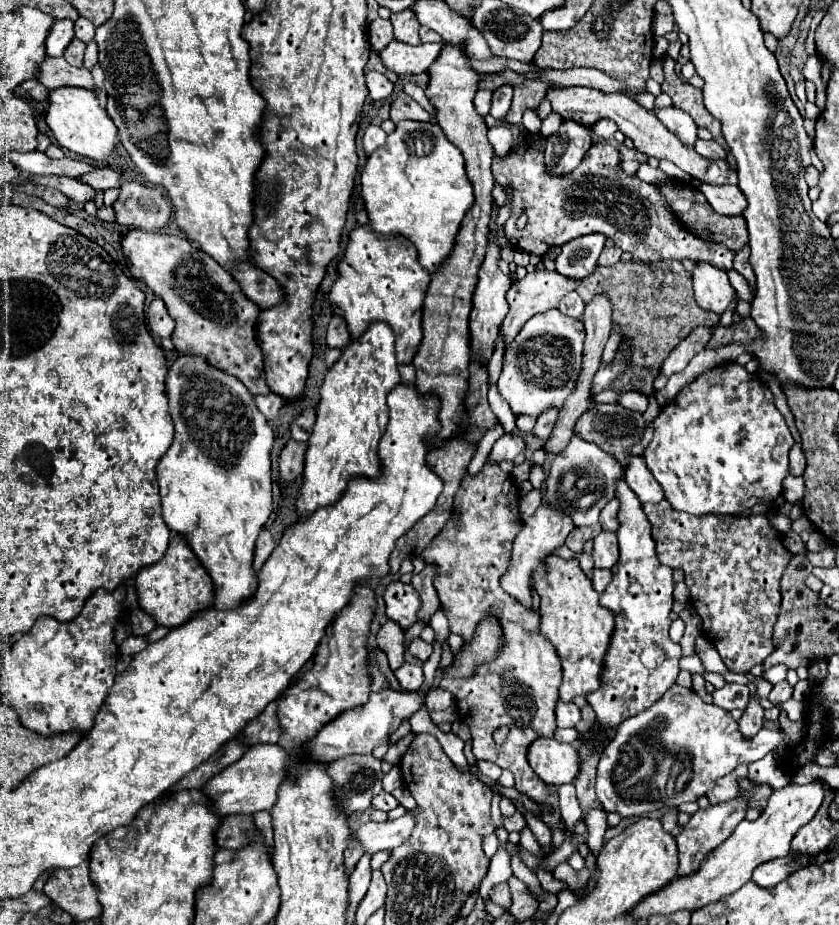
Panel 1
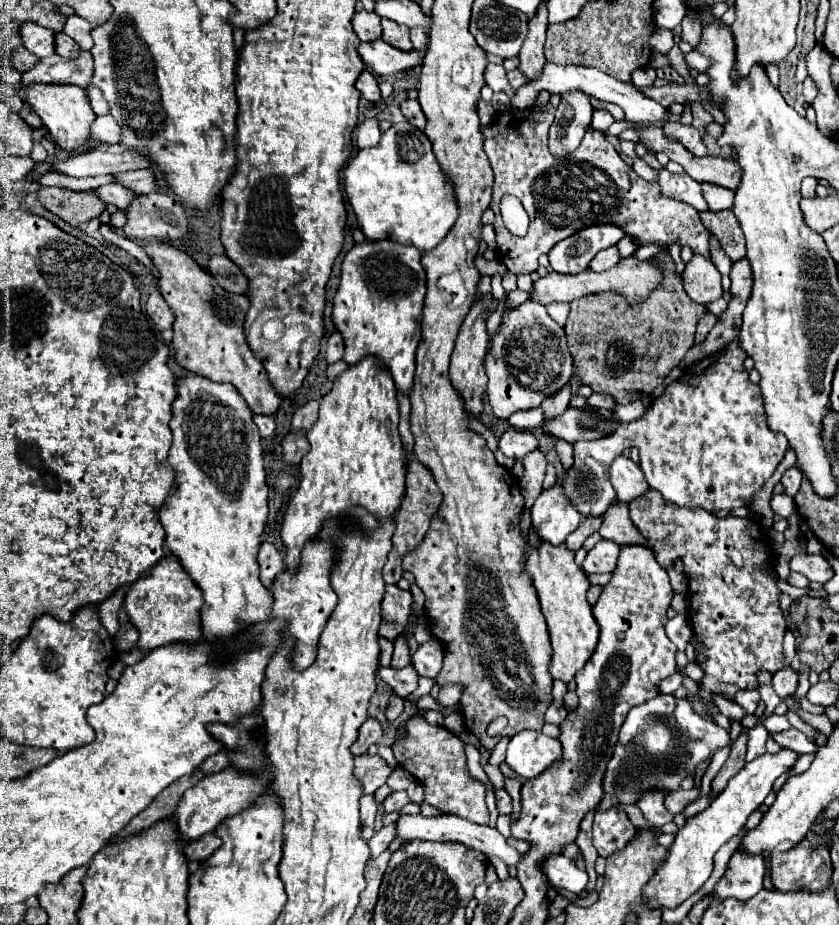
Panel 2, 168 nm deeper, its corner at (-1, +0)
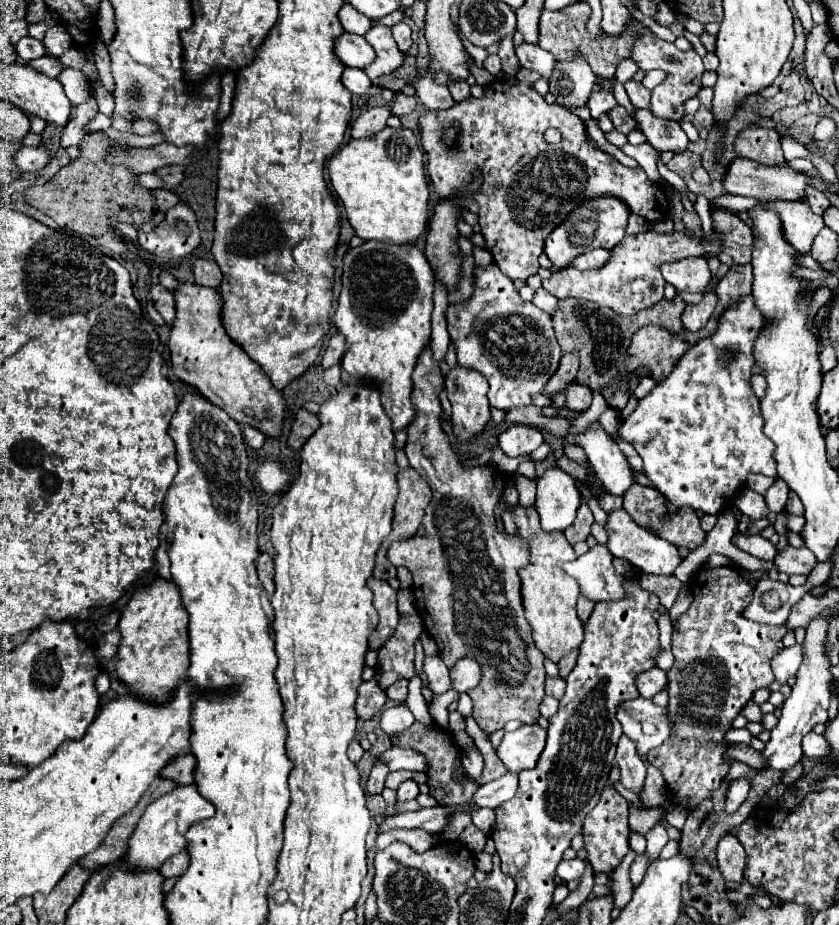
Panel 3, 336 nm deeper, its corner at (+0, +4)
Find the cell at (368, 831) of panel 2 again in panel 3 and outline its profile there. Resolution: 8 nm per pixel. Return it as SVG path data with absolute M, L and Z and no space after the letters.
M375 764L371 768L371 774L369 774L369 780L365 784L365 794L367 796L375 796L375 794L381 794L381 790L385 788L385 776L389 774L389 768L385 764Z

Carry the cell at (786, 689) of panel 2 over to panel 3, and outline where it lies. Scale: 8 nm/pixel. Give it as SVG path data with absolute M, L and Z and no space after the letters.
M795 644L795 646L791 646L791 648L783 648L783 650L771 660L771 668L773 668L775 680L777 680L779 684L787 684L787 680L797 674L801 662L803 662L801 644Z

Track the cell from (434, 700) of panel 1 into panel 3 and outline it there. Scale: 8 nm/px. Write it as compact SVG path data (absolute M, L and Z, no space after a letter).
M463 658L451 668L451 688L457 692L467 692L475 688L479 680L481 680L481 668L471 658Z

